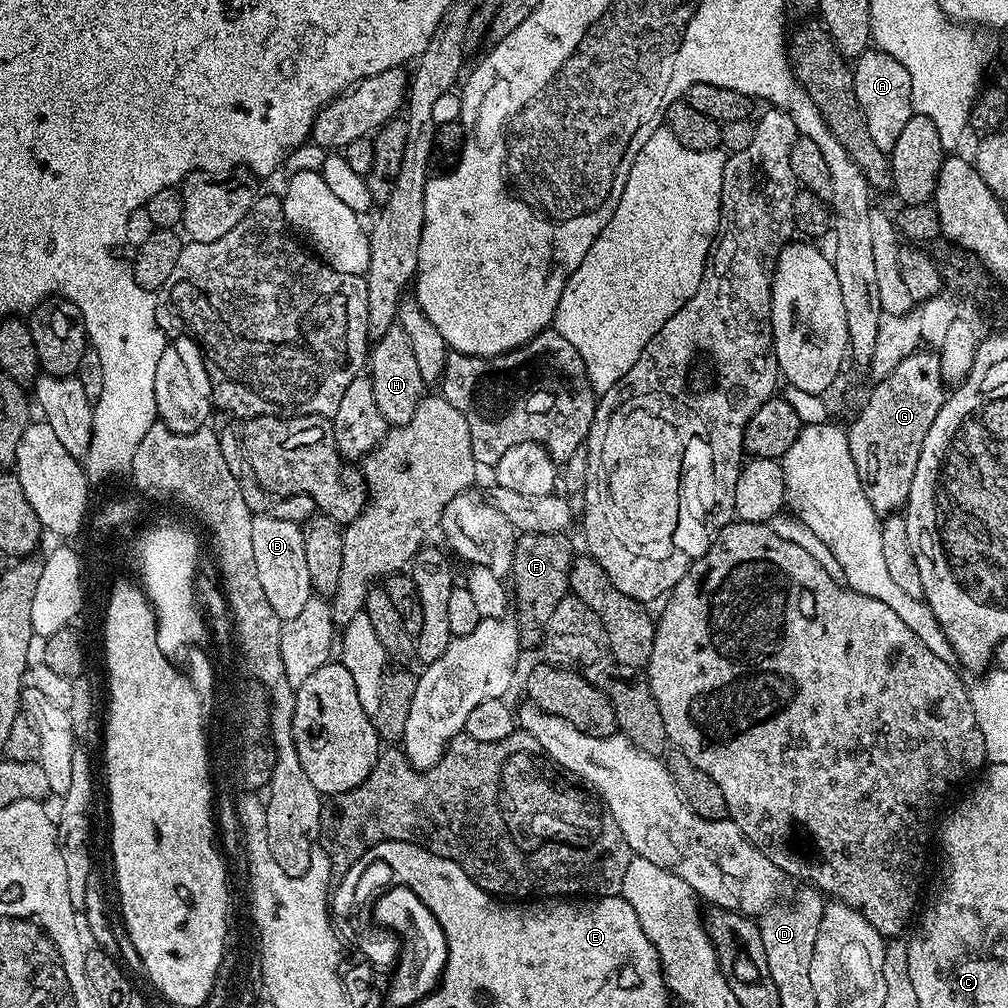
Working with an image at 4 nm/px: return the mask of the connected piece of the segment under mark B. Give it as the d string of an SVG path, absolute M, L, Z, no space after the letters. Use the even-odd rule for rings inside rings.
M253 516L252 537L254 541L254 562L258 565L258 578L262 581L262 590L270 606L274 606L274 614L278 614L281 621L298 618L302 606L313 596L310 582L310 569L306 567L306 546L304 545L304 529L294 522L282 522L282 518L269 516Z

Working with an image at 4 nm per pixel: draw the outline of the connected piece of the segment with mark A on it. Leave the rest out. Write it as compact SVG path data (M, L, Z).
M869 47L867 52L855 57L851 65L854 94L858 94L858 106L862 106L862 114L866 114L866 126L870 129L870 138L878 150L891 153L894 142L898 142L906 122L914 115L910 98L910 74L906 74L906 66L898 62L898 58L890 58L890 54L881 52L879 48Z

